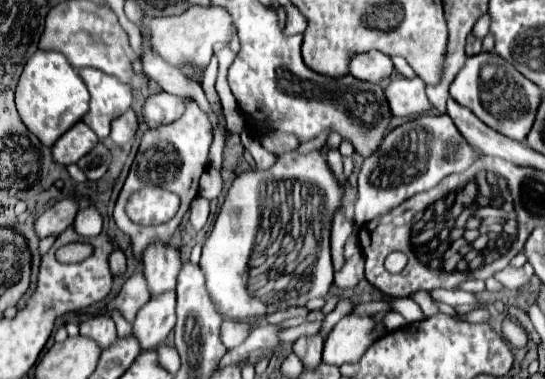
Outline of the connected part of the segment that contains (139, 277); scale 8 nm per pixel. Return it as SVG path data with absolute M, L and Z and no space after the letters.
M134 273L130 275L126 281L124 281L124 287L122 287L122 293L112 299L104 311L110 313L110 309L120 309L122 315L132 323L138 309L150 299L150 289L148 289L148 283L146 283L146 277L142 273Z

